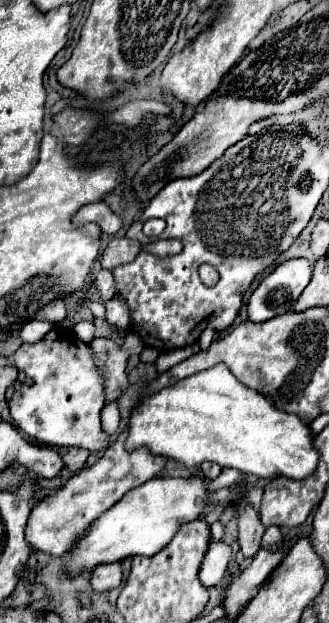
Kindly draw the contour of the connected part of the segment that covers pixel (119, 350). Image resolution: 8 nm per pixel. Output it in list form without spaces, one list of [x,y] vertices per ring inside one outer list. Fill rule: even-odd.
[[[127,333],[125,343],[117,345],[113,339],[107,337],[95,337],[89,343],[93,351],[95,365],[101,369],[103,383],[105,383],[105,405],[117,401],[127,389],[129,389],[129,379],[125,373],[127,359],[133,353],[141,353],[143,345],[141,339],[137,339],[135,333]]]

